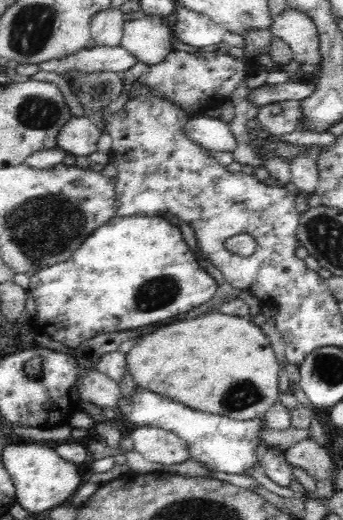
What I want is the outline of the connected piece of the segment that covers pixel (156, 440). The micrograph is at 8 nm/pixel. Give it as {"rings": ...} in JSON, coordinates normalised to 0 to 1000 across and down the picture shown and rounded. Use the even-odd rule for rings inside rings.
{"rings":[[[411,819],[388,825],[379,842],[394,867],[446,890],[472,890],[484,902],[507,892],[525,892],[551,883],[551,858],[516,835],[466,821]]]}

